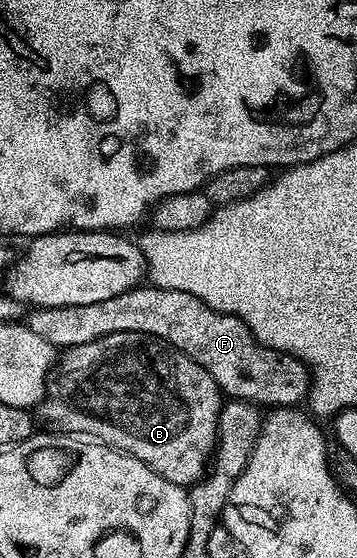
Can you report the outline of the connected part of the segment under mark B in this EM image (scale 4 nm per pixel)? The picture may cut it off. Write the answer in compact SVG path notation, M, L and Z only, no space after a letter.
M113 332L89 344L69 346L62 351L47 383L47 392L37 407L37 422L53 434L82 436L112 446L141 460L153 472L173 484L190 488L207 473L215 453L217 424L225 395L217 380L189 356L151 334Z

